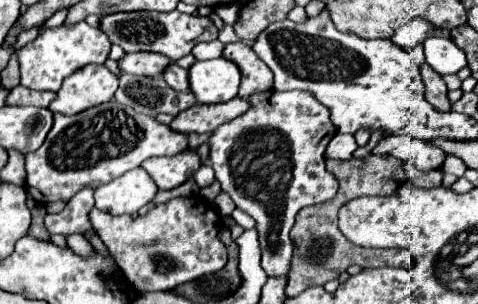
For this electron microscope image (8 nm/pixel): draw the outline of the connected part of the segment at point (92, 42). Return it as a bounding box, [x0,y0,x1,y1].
[16,21,110,91]

